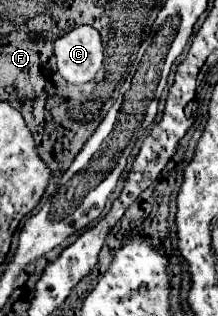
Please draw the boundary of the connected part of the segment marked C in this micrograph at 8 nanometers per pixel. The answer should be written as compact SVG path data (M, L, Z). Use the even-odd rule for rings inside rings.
M81 25L55 41L59 73L75 85L91 81L103 67L101 35L91 25Z

